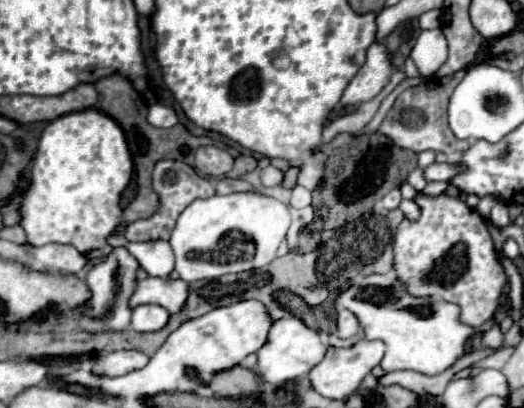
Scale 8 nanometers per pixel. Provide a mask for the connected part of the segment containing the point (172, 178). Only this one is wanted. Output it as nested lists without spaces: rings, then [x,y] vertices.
[[[160,160],[152,172],[152,188],[158,194],[160,206],[158,210],[148,218],[148,220],[136,220],[126,228],[126,240],[130,242],[146,242],[146,240],[166,240],[174,228],[176,218],[180,216],[180,212],[196,198],[208,198],[214,196],[214,186],[204,180],[204,178],[190,178],[184,168],[180,168],[180,164],[176,164],[174,160]]]

